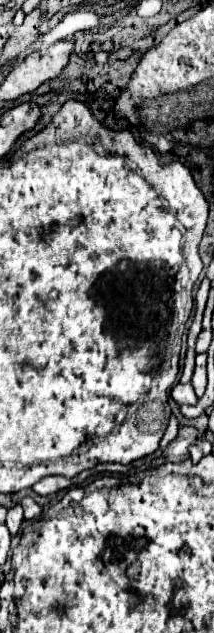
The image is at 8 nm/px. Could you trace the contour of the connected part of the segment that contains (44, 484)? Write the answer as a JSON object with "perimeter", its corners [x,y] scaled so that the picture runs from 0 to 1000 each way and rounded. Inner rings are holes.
{"perimeter":[[[234,750],[234,754],[206,754],[187,757],[178,763],[150,766],[150,773],[178,779],[178,782],[234,782],[234,779],[262,779],[280,773],[318,773],[355,763],[355,757],[308,757],[308,754],[271,754],[271,750]]]}

